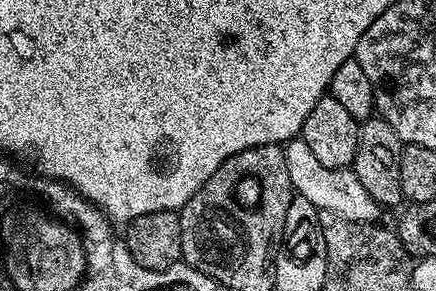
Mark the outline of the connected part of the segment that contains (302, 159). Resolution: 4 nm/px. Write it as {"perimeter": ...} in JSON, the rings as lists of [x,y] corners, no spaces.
{"perimeter":[[[302,137],[293,138],[286,143],[283,155],[288,180],[291,182],[292,191],[298,197],[309,200],[309,204],[316,206],[319,211],[337,212],[337,216],[345,216],[345,220],[372,224],[380,221],[380,204],[377,200],[373,200],[373,196],[369,196],[369,192],[365,192],[365,184],[361,184],[361,180],[357,180],[354,169],[325,168],[321,164],[321,160],[317,160],[317,156],[313,156],[309,144],[305,144]]]}

